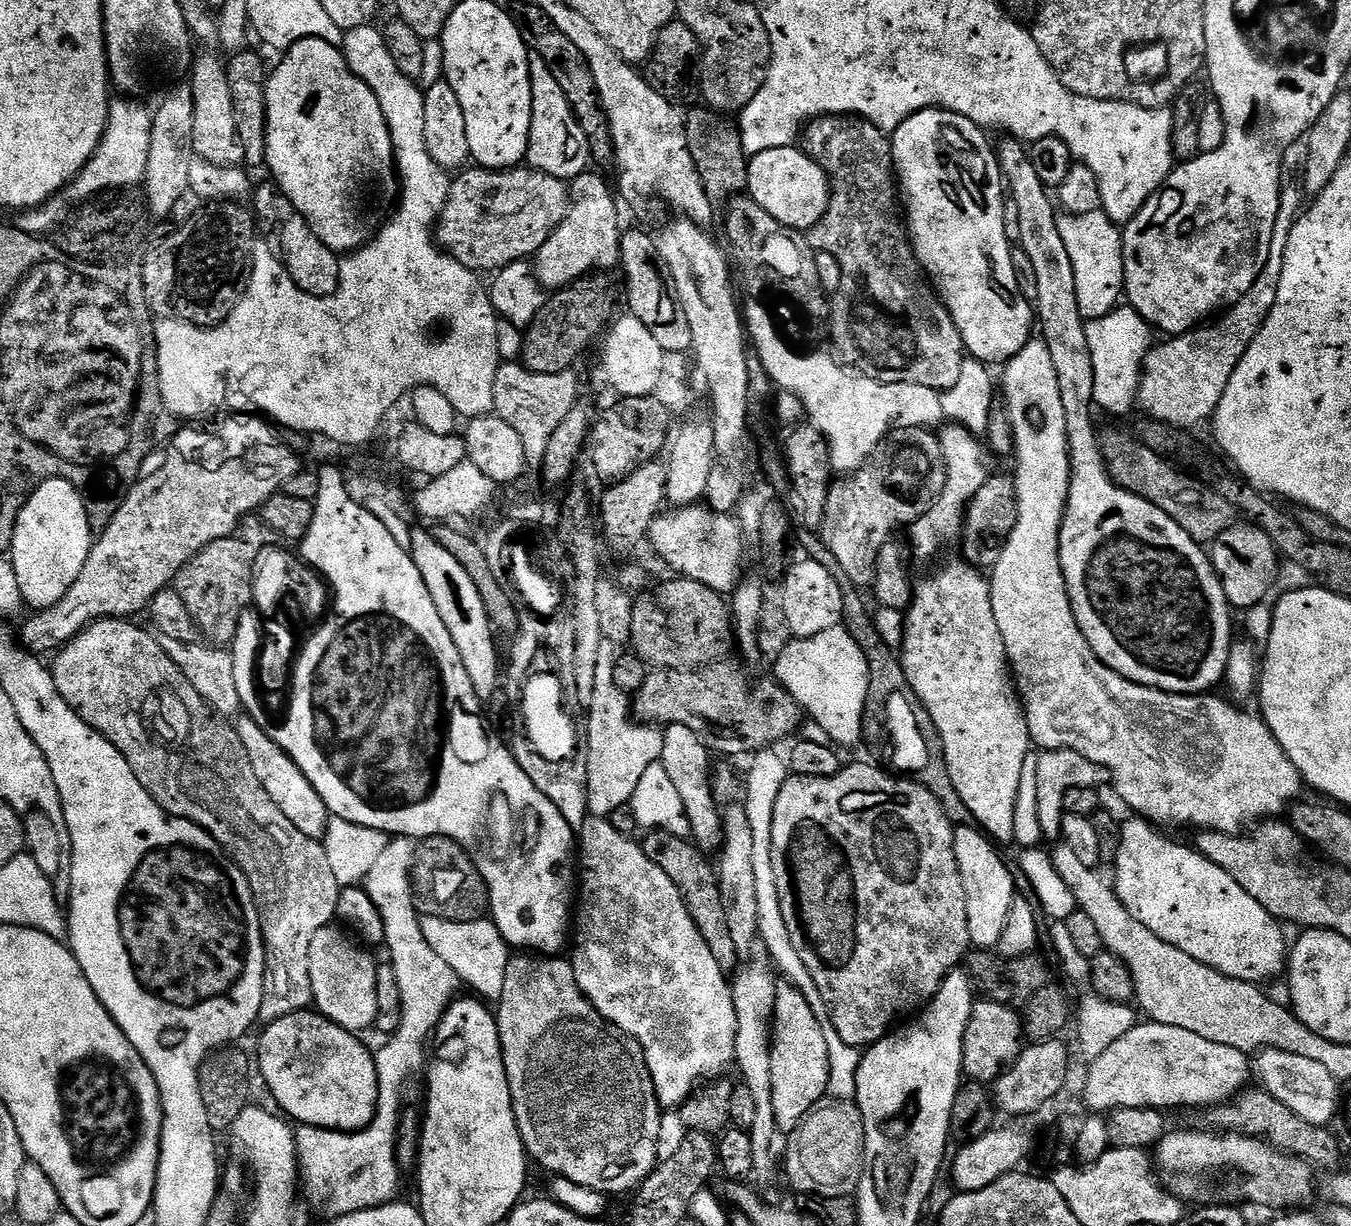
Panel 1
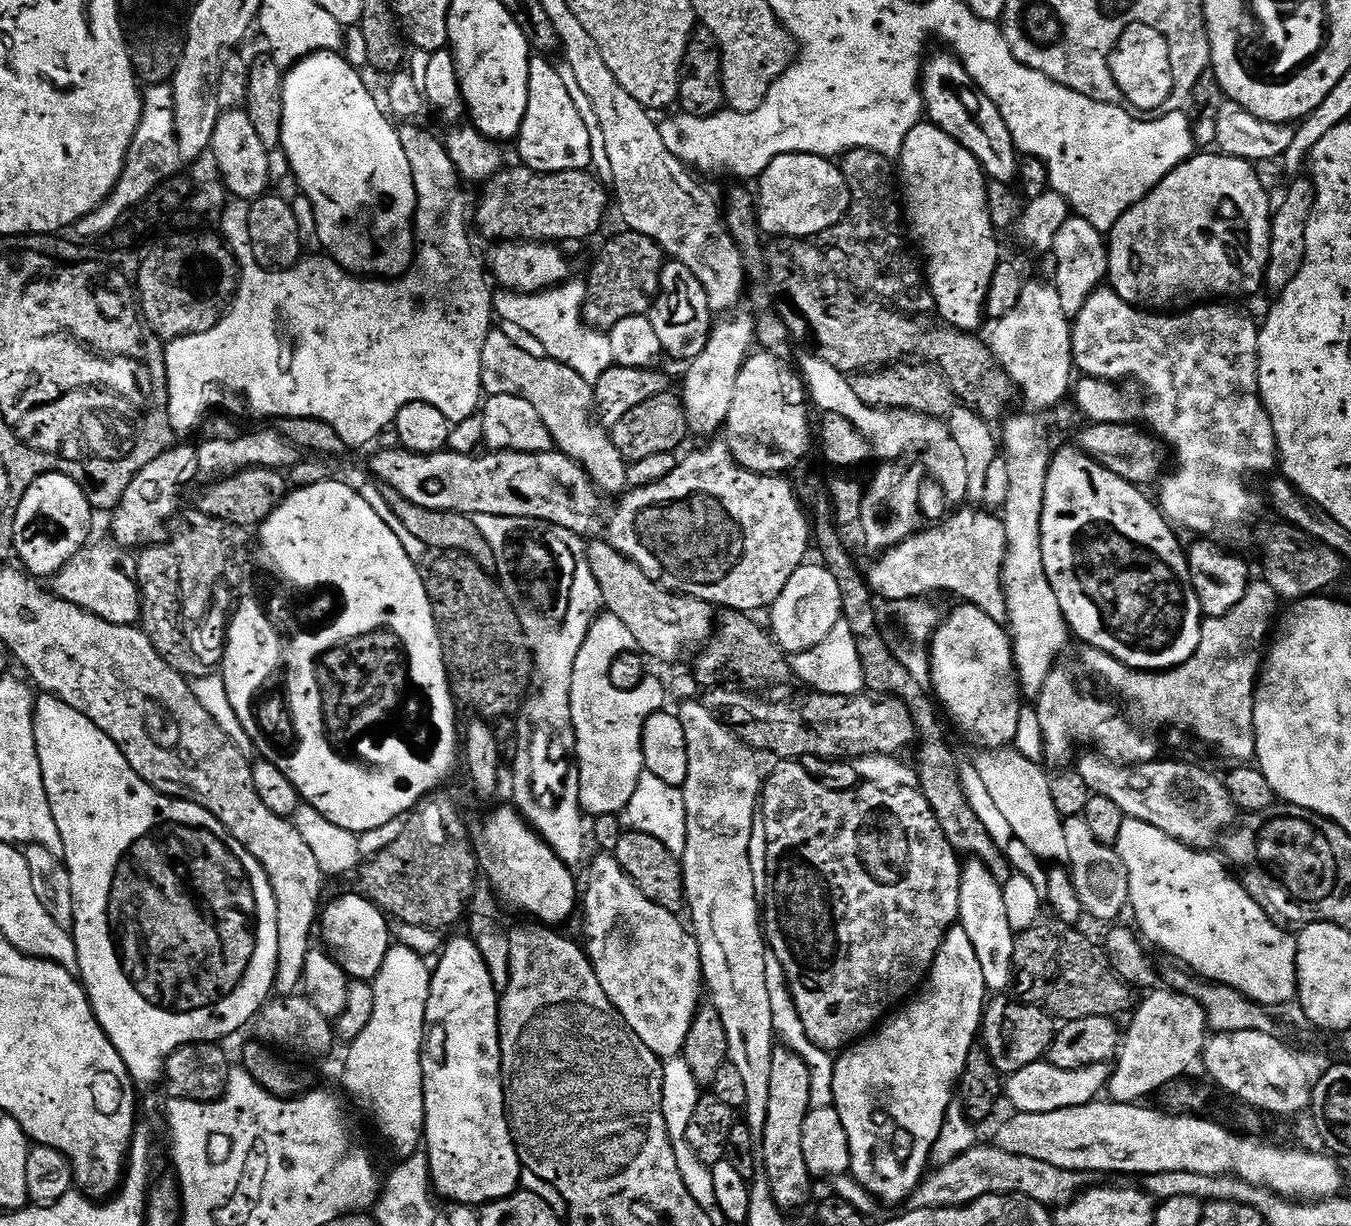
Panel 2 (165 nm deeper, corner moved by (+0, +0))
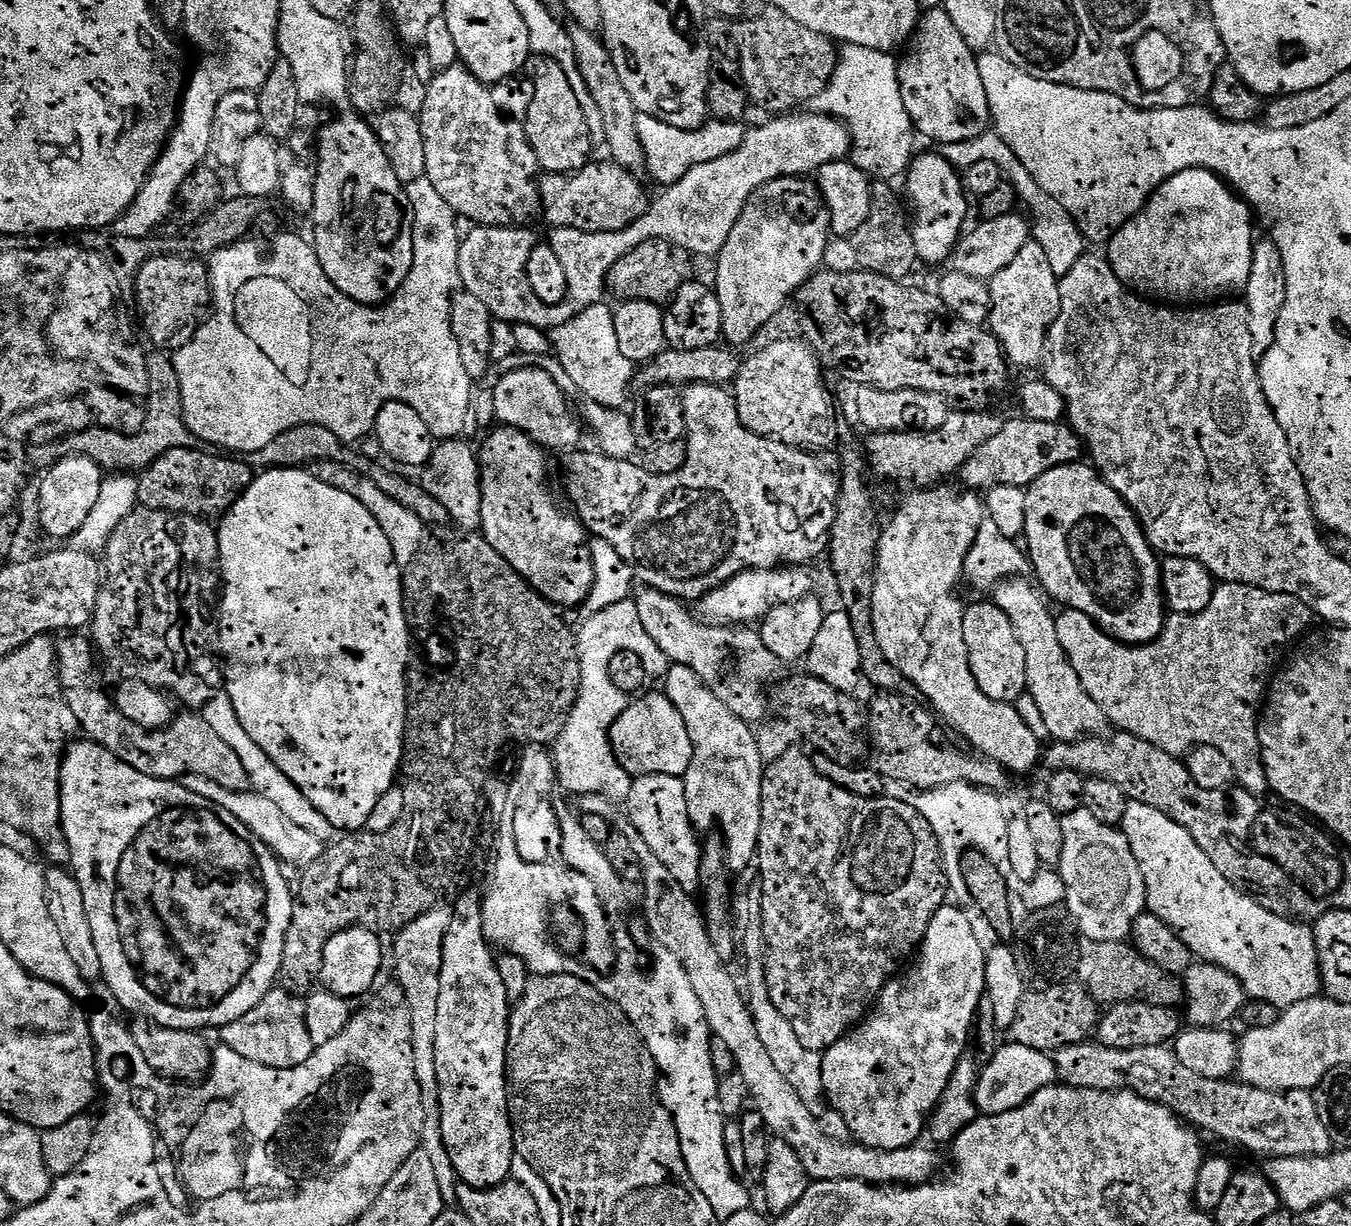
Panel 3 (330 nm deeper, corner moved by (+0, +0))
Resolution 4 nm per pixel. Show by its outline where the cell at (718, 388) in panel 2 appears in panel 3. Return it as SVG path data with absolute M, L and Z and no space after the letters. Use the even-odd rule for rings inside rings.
M783 176L780 180L771 180L768 184L763 184L748 200L748 204L742 210L738 222L734 222L734 230L730 230L730 238L726 238L726 246L722 246L720 255L715 257L716 264L716 284L714 291L720 303L720 323L719 327L724 328L724 336L729 345L744 344L763 324L768 324L784 308L784 303L791 301L796 292L802 287L809 278L823 265L824 251L830 239L830 220L822 207L822 201L818 195L818 188L815 183L809 182L804 178L794 176Z

